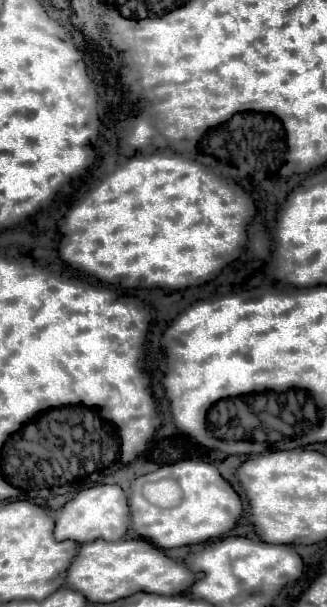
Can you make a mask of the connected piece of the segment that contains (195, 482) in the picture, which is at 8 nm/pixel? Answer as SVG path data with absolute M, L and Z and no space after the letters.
M183 460L173 466L165 466L157 470L159 478L173 476L183 490L183 502L177 508L155 508L147 504L135 490L129 494L129 506L131 506L131 528L145 540L151 540L157 548L179 548L179 546L191 546L201 544L213 538L219 538L221 534L233 530L237 522L243 516L243 502L239 494L233 490L231 482L221 476L221 472L201 460Z

